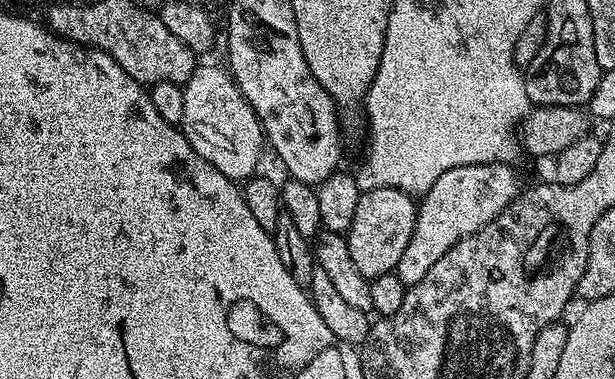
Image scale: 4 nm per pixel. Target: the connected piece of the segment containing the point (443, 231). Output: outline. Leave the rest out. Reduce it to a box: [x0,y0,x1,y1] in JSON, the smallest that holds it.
[394,163,522,286]

